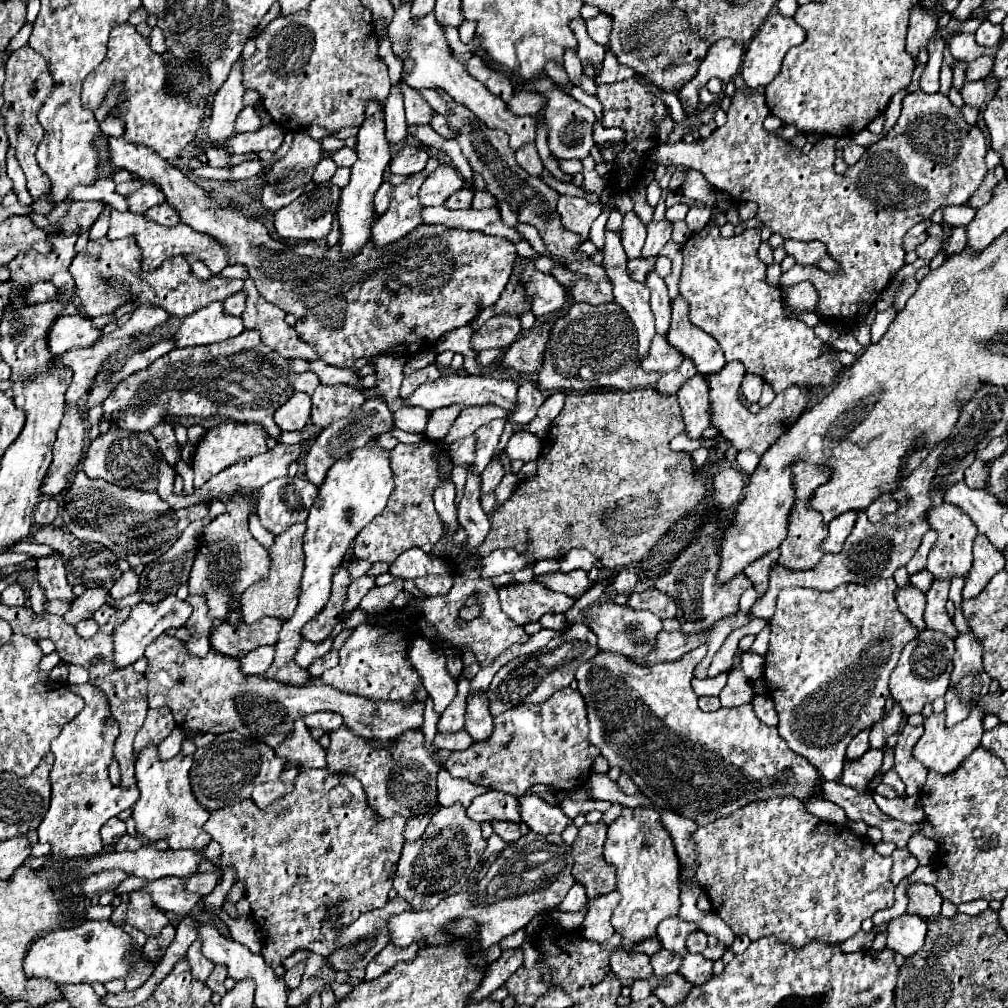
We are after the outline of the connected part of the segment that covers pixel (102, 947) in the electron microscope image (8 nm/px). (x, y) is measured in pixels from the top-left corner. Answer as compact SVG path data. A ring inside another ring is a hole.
M84 921L72 927L58 927L50 933L46 933L44 937L38 937L24 959L24 973L26 977L36 977L36 979L50 979L54 983L106 983L112 979L120 979L126 977L130 973L130 969L138 963L138 961L148 961L148 957L144 953L130 953L130 937L124 933L122 927L114 927L112 921Z

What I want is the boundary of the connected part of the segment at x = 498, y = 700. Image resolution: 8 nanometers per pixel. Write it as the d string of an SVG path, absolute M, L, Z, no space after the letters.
M576 621L564 635L554 637L546 647L506 663L496 673L494 681L488 687L490 713L496 717L508 709L522 705L522 703L536 703L536 705L544 703L552 693L556 693L562 687L568 687L574 679L574 671L578 669L578 665L592 659L598 651L600 649L596 645L594 631L586 623Z

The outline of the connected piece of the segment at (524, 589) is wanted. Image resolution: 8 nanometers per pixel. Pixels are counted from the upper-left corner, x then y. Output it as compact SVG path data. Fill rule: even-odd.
M534 581L526 585L506 585L506 589L498 589L498 597L502 611L518 625L538 621L544 613L566 613L576 603L576 597L542 589L542 585Z

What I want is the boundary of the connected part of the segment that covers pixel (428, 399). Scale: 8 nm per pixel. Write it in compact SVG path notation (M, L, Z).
M442 375L434 383L426 383L420 389L414 391L414 397L404 399L406 405L420 405L428 411L434 411L438 407L448 407L452 403L462 403L462 405L498 405L512 413L516 409L516 397L518 393L518 383L512 379L494 379L494 377L472 377L472 375Z

